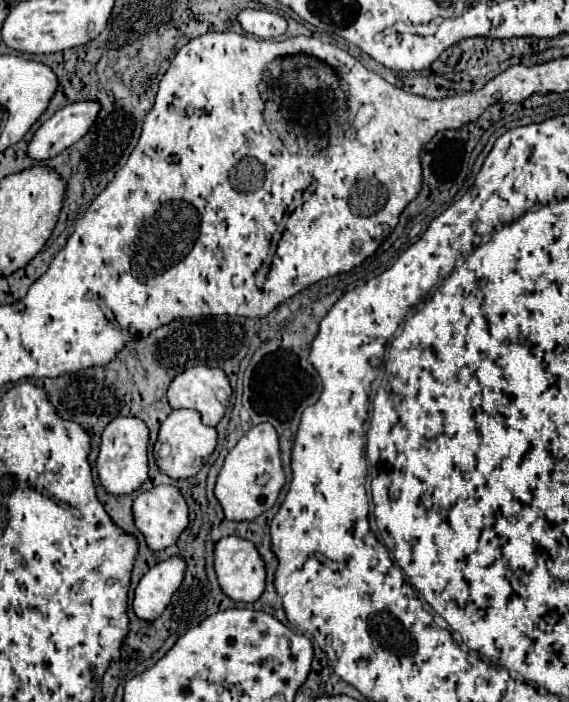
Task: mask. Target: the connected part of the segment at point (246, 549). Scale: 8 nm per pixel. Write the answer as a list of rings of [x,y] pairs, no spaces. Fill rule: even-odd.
[[[223,537],[215,543],[213,549],[213,561],[215,561],[215,573],[221,591],[233,599],[233,601],[257,601],[265,589],[265,567],[263,559],[259,557],[253,543],[239,539],[239,537]]]

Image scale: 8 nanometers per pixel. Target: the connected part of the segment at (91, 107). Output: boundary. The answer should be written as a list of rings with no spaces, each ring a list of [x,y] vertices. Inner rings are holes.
[[[71,103],[63,107],[35,131],[27,155],[35,161],[45,161],[63,153],[89,131],[89,123],[93,123],[95,117],[97,103]]]

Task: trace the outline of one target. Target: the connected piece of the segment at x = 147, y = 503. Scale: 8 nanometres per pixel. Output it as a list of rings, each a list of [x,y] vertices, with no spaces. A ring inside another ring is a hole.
[[[153,487],[145,493],[141,493],[135,501],[133,501],[133,521],[135,527],[143,533],[145,543],[151,551],[163,551],[165,547],[173,545],[181,531],[187,527],[189,519],[187,519],[187,503],[185,499],[181,499],[181,493],[175,487]]]

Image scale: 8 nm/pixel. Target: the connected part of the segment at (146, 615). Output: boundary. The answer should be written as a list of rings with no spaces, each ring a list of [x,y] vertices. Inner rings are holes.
[[[173,557],[151,567],[135,587],[133,611],[141,621],[155,621],[167,607],[173,591],[181,585],[185,563]]]

